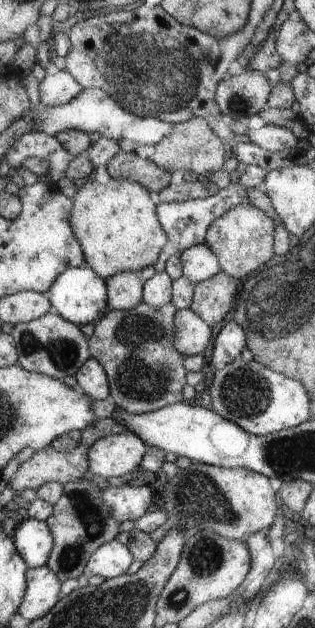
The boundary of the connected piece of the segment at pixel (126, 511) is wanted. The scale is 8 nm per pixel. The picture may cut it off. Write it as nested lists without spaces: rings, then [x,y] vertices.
[[[127,483],[120,487],[108,487],[102,490],[102,499],[105,504],[112,510],[112,515],[119,521],[135,520],[147,514],[151,502],[153,502],[153,490],[148,485],[132,487]]]

